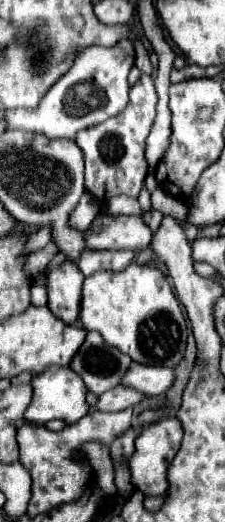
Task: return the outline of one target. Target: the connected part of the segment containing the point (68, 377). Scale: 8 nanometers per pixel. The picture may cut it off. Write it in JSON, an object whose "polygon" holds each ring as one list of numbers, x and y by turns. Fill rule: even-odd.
{"polygon":[[50,366,50,370,44,370,42,374,32,378,32,388,34,398,24,416,28,422,44,424,48,420,62,420,66,424,74,424,90,412,90,406,86,402,88,390,82,384,82,378,78,378,78,374,74,374,74,370,70,370,68,366]]}

